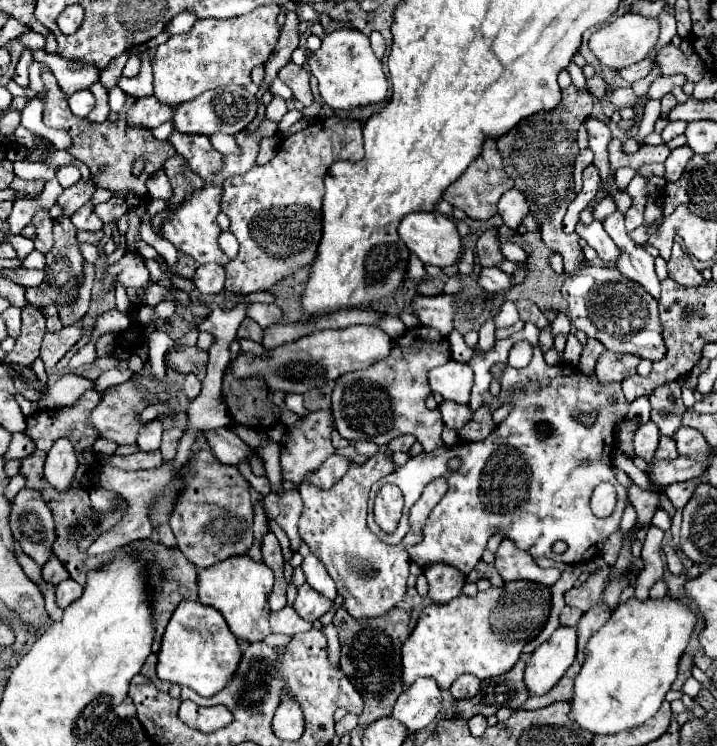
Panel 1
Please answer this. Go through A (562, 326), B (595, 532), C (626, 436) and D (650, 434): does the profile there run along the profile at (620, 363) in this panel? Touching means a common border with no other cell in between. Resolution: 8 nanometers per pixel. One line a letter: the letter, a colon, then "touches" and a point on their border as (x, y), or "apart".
A: apart
B: touches (604, 384)
C: apart
D: apart

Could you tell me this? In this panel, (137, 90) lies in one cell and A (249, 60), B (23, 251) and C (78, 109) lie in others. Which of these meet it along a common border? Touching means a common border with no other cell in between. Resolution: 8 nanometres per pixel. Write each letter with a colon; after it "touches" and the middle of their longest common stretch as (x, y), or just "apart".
A: touches (153, 78)
B: apart
C: apart

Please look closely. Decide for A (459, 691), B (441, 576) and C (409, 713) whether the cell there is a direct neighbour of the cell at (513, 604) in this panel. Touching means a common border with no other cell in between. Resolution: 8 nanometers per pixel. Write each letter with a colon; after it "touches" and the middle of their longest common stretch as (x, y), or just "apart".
A: touches (462, 674)
B: touches (448, 602)
C: touches (426, 677)

